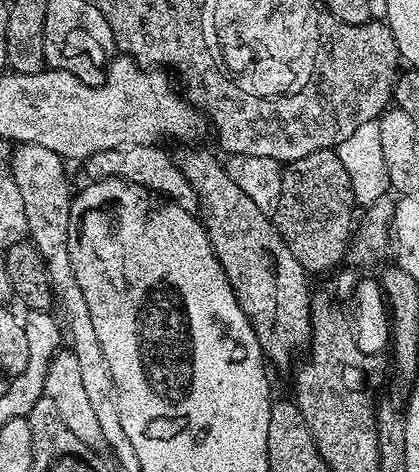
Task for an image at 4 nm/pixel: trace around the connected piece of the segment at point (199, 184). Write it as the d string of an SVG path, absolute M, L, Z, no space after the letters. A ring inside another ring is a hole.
M180 147L175 150L174 160L176 166L182 171L182 175L186 175L186 179L194 187L196 192L196 200L198 202L198 213L202 218L204 230L208 232L210 243L214 247L214 255L218 259L218 263L222 267L222 271L226 275L226 279L230 283L230 287L234 291L234 295L238 299L238 307L242 307L242 311L246 315L246 319L250 323L250 327L254 331L254 335L260 344L260 350L265 355L269 362L272 361L276 365L288 365L292 360L295 362L307 350L308 346L312 343L312 298L314 296L313 290L308 290L308 280L310 274L308 270L302 267L302 263L298 263L298 259L294 259L294 251L290 251L290 247L286 247L286 243L282 239L282 235L276 230L276 222L267 213L263 213L260 208L251 201L250 198L243 193L234 183L234 179L230 179L230 175L226 175L224 170L224 161L221 158L216 158L214 154L207 153L204 149L188 149L192 147Z

